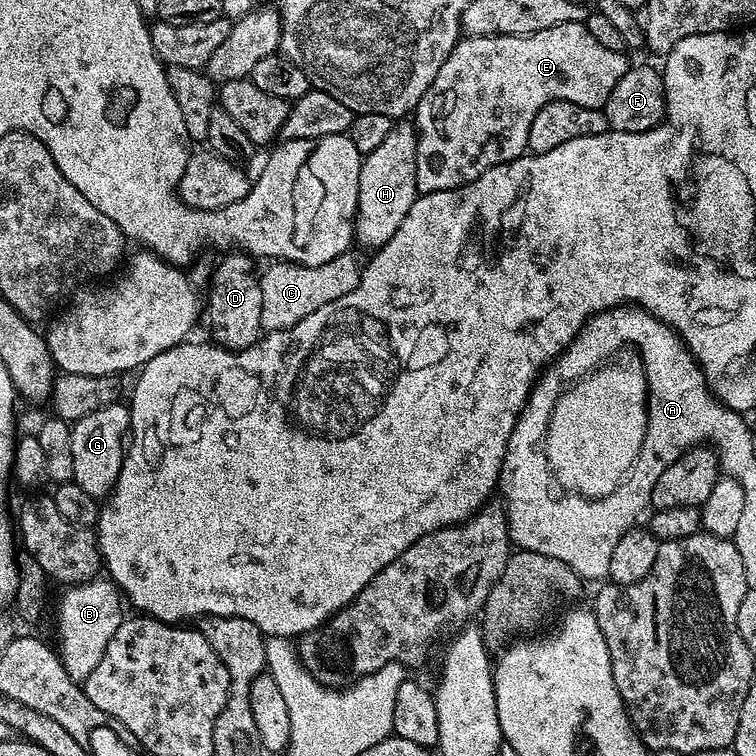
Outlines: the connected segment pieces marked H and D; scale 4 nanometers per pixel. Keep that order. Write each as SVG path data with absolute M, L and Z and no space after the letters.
M396 122L392 125L390 135L373 152L363 157L358 178L355 243L365 244L368 250L375 250L390 242L390 238L394 238L394 230L402 226L402 218L410 214L410 206L414 206L417 195L416 125L412 122Z
M228 250L219 257L211 283L206 289L206 320L212 331L211 339L219 347L229 348L231 352L240 352L256 343L262 335L262 286L258 272L252 269L253 257L243 250Z

